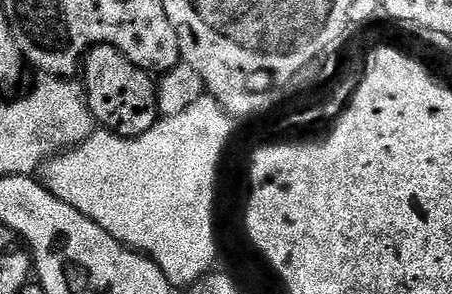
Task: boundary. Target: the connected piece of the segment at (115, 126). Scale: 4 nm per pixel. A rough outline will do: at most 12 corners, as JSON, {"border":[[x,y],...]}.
{"border":[[117,48],[83,57],[94,121],[116,136],[157,125],[157,84]]}

